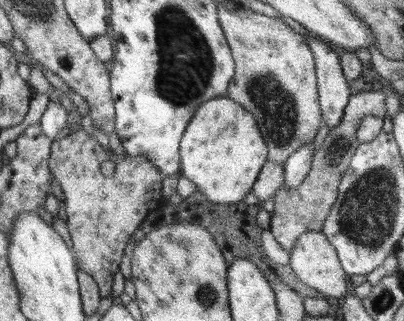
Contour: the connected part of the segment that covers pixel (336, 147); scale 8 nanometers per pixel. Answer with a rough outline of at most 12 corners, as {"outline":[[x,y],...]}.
{"outline":[[381,91],[350,95],[311,170],[273,195],[270,232],[290,253],[322,232],[366,116],[386,118]]}

